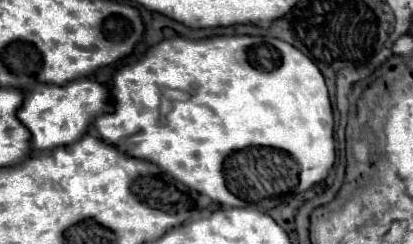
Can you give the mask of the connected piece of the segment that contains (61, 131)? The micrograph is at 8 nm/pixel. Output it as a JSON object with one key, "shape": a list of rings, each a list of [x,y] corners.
{"shape":[[[73,80],[67,86],[35,84],[33,88],[29,88],[19,110],[19,120],[29,128],[33,136],[33,148],[49,150],[77,142],[99,114],[111,110],[111,106],[107,106],[107,90],[111,88],[93,80]]]}

